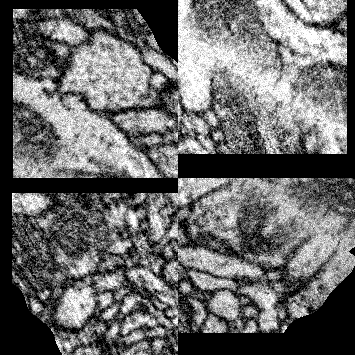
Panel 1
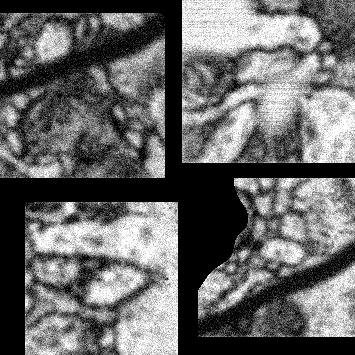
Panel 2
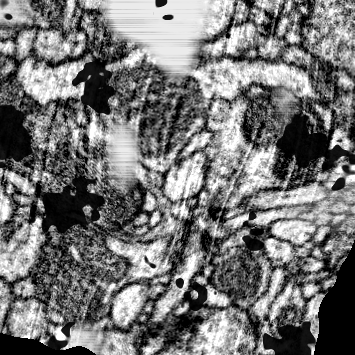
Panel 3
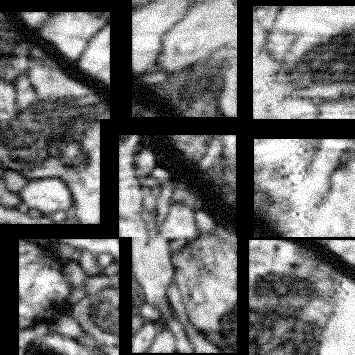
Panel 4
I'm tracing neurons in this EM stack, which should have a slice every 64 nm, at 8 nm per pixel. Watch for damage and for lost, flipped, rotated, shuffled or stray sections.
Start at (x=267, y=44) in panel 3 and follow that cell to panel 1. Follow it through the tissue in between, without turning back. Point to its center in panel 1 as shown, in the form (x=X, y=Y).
(x=172, y=161)

